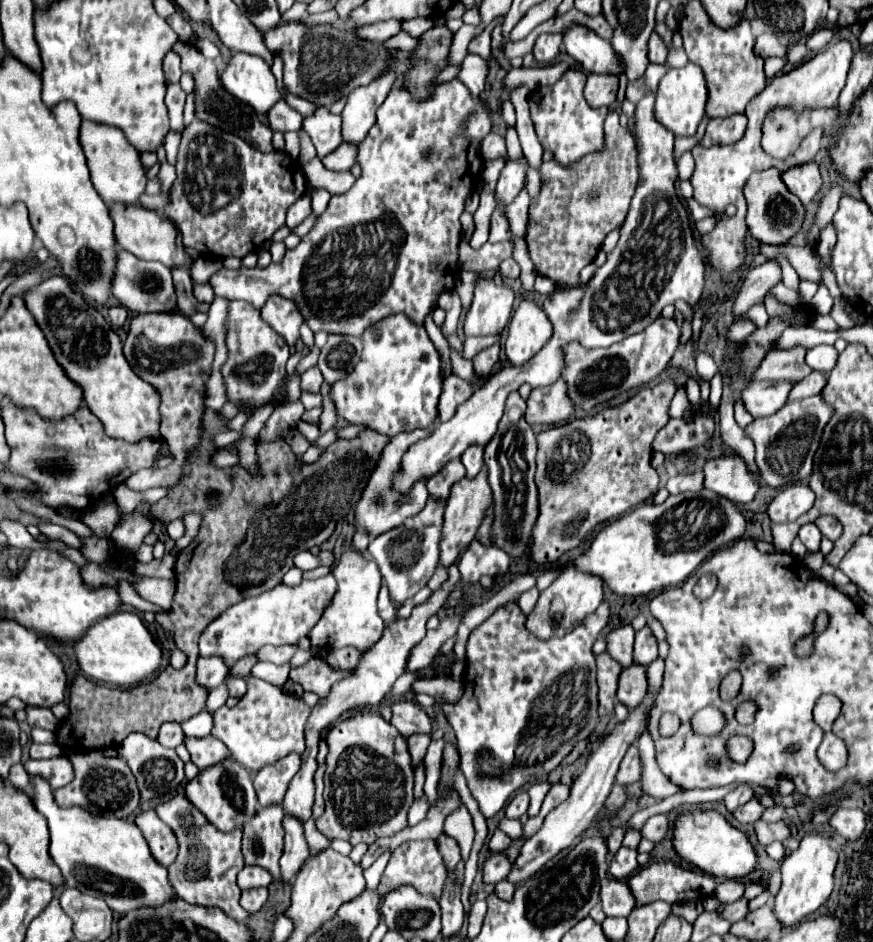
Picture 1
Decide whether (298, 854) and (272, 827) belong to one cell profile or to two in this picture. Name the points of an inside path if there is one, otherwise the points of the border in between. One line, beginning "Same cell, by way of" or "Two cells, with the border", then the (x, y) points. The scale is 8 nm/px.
Two cells, with the border (278, 880), (281, 872), (279, 861), (283, 852), (285, 836), (283, 825), (285, 815)

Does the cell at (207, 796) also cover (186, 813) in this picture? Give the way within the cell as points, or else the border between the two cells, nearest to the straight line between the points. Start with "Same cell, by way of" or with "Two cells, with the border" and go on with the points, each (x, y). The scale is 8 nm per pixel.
Two cells, with the border (185, 794), (186, 798), (206, 816), (209, 823), (215, 824), (216, 828), (219, 828), (222, 832), (231, 832), (236, 828), (242, 829)

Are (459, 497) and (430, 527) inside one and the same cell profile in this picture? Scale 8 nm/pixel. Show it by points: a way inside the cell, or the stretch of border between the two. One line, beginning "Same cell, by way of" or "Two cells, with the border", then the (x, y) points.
Two cells, with the border (439, 565), (439, 541), (441, 536), (441, 525), (443, 524), (443, 515), (445, 512), (444, 502)

